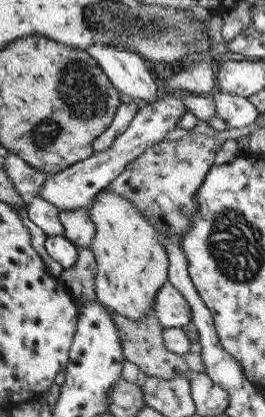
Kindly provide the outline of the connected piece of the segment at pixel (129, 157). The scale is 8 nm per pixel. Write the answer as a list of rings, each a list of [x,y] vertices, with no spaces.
[[[167,92],[160,100],[153,104],[140,105],[137,114],[130,120],[129,126],[116,139],[102,151],[94,151],[90,157],[80,160],[58,173],[48,175],[36,197],[50,202],[59,210],[77,210],[88,207],[96,192],[106,188],[120,174],[124,167],[133,161],[146,148],[165,141],[163,137],[178,128],[176,124],[182,116],[185,107],[179,98],[174,98],[173,92]]]

